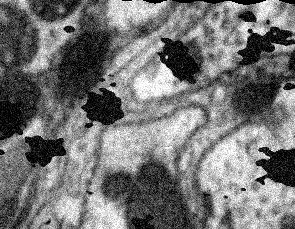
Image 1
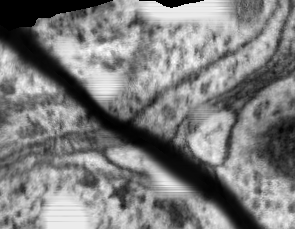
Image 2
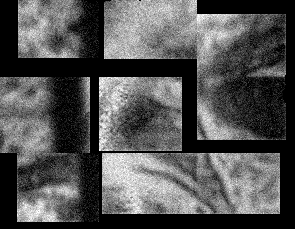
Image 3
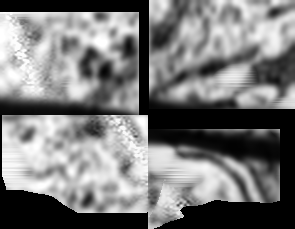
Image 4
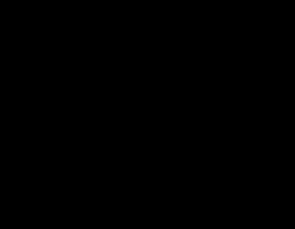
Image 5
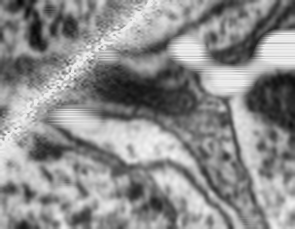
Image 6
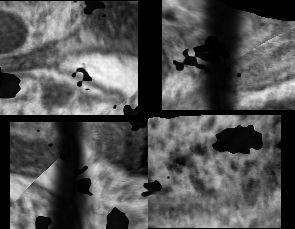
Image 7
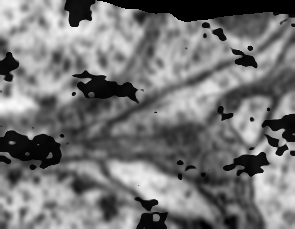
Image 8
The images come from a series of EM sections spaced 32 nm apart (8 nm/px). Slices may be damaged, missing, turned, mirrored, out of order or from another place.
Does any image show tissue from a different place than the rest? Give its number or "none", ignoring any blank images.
1

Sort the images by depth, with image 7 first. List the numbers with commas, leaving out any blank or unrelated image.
7, 3, 6, 4, 2, 8

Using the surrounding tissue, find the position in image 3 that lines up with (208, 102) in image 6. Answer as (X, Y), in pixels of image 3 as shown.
(164, 116)

